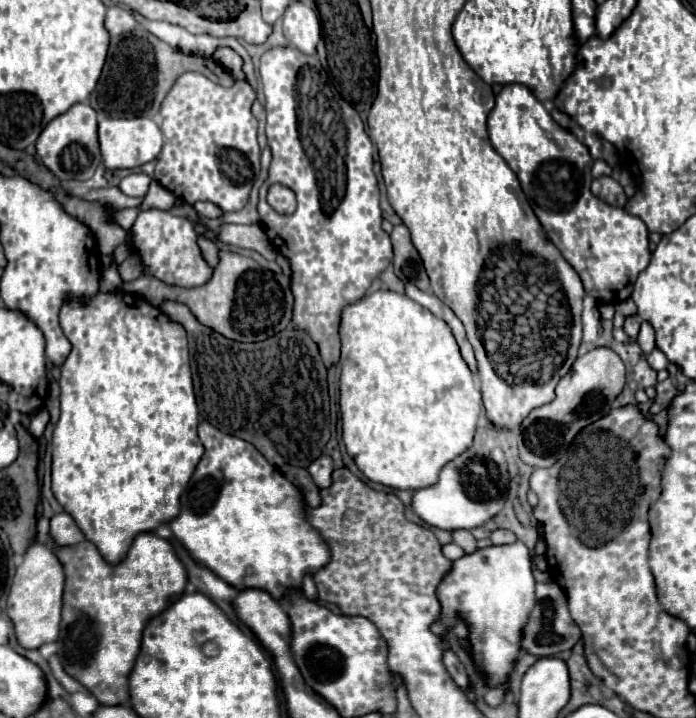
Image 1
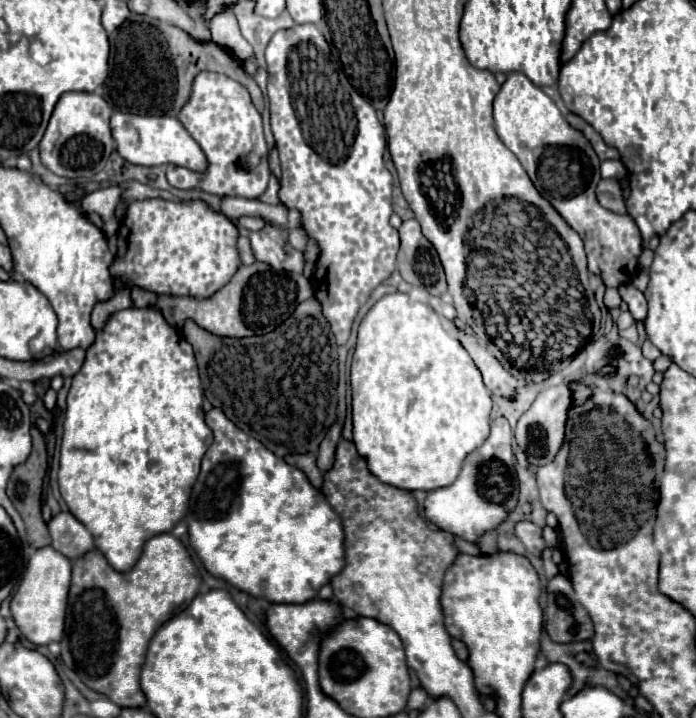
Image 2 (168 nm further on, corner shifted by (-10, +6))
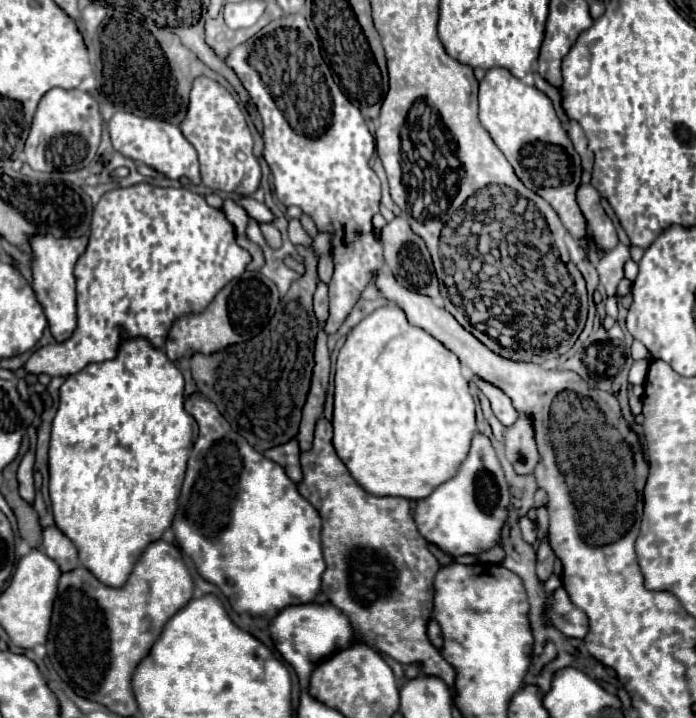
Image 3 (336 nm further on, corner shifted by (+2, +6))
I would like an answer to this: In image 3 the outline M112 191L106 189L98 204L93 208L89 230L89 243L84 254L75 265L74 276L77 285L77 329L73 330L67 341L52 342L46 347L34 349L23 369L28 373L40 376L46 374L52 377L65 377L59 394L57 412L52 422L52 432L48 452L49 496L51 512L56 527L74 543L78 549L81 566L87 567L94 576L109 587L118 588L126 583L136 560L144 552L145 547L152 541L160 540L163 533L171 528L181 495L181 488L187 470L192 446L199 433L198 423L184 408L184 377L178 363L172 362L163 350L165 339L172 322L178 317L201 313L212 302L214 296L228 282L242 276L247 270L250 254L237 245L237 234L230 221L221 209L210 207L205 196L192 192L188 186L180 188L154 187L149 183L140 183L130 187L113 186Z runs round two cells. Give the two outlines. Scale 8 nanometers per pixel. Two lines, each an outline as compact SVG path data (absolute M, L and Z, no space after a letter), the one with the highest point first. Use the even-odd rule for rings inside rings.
M140 183L130 187L113 186L112 191L106 189L104 195L98 204L93 208L93 216L91 216L91 224L89 230L89 243L84 254L78 259L78 263L75 265L74 276L77 285L77 329L73 330L70 338L67 341L52 342L46 347L40 347L34 349L26 363L23 365L23 369L28 373L40 376L40 374L46 374L50 378L52 377L68 377L74 375L86 367L86 365L95 362L104 362L116 357L118 347L122 340L130 337L144 337L147 341L150 341L154 347L163 348L165 339L167 339L168 331L172 326L172 322L178 317L184 315L190 315L192 313L201 313L206 309L207 305L212 302L214 296L222 290L224 285L228 282L242 276L244 270L247 270L248 262L251 261L250 254L245 249L237 245L237 234L230 221L226 219L226 215L221 209L215 209L210 207L206 202L205 196L199 193L192 192L188 186L182 185L180 188L162 188L154 187L149 183Z
M130 337L122 340L114 359L86 365L78 373L66 377L66 381L62 383L59 390L59 404L51 426L52 432L48 452L49 496L52 501L50 510L53 512L56 527L78 549L81 566L87 567L101 583L109 585L109 587L118 588L126 583L134 564L136 564L136 560L144 552L145 547L152 541L160 540L163 533L171 528L175 517L178 498L181 495L181 488L187 470L187 461L199 433L198 423L184 408L185 380L181 367L176 366L179 366L178 363L172 362L163 348L154 347L144 337Z

